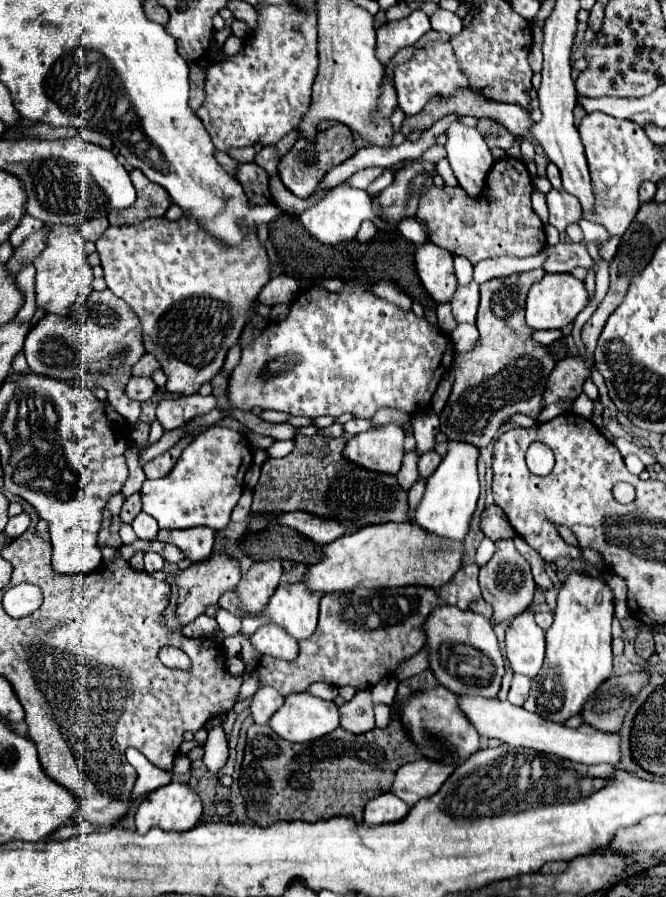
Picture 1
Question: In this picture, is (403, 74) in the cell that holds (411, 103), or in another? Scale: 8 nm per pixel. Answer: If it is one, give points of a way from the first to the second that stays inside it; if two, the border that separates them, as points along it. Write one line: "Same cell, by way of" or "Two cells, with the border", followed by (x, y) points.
Same cell, by way of (406, 106)

